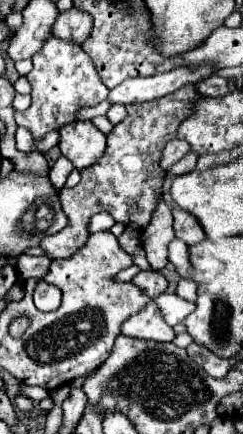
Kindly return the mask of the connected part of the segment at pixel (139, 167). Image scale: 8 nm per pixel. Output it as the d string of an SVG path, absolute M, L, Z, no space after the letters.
M189 83L161 99L147 101L141 105L127 105L127 117L117 123L107 135L107 149L99 163L83 169L81 181L75 187L63 187L59 191L59 201L63 205L65 215L69 217L69 227L43 238L40 247L47 257L67 258L82 247L89 236L89 217L99 211L109 211L113 219L117 223L123 223L125 227L145 231L163 195L165 171L159 165L161 151L165 143L177 137L179 125L193 115L195 103L201 97L203 95L197 91L197 87Z

